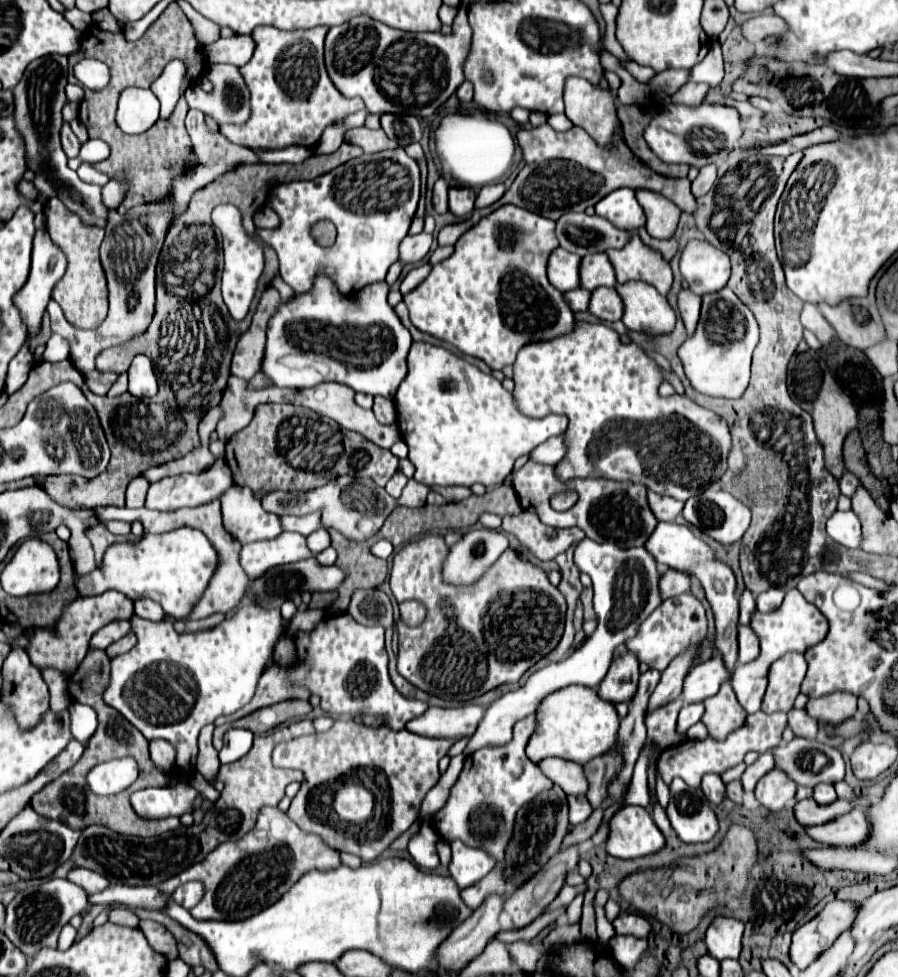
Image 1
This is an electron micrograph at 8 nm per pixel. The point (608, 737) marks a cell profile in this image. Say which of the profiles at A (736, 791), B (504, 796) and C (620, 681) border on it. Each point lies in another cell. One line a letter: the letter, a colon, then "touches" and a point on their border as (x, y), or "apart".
A: apart
B: touches (528, 742)
C: touches (606, 699)

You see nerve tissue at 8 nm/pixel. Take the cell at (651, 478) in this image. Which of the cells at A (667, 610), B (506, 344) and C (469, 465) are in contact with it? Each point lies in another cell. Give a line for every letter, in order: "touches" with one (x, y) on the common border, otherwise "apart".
A: apart
B: touches (544, 341)
C: touches (539, 415)

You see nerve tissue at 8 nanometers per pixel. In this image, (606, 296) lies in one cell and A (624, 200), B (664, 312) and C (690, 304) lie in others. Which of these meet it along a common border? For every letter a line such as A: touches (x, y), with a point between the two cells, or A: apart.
A: apart
B: touches (622, 301)
C: apart

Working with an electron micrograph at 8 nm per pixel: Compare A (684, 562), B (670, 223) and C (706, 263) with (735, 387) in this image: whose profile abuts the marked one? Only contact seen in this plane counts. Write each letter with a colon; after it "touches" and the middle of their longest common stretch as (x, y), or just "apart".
A: apart
B: apart
C: touches (715, 291)

